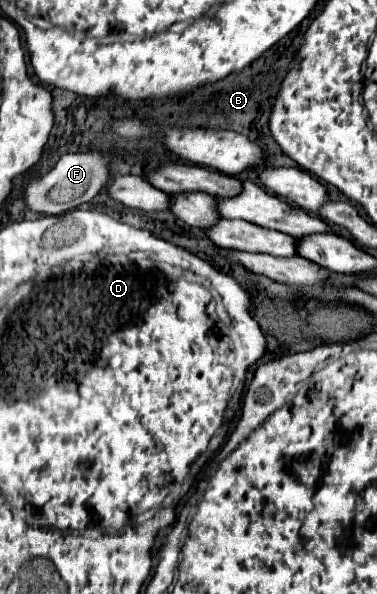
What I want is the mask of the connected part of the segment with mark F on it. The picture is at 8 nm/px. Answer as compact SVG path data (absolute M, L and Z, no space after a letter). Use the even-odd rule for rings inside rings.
M97 152L87 154L65 154L61 160L45 174L29 178L23 184L23 200L29 210L37 214L65 214L73 208L77 208L83 202L89 202L105 184L109 182L107 176L107 162Z

